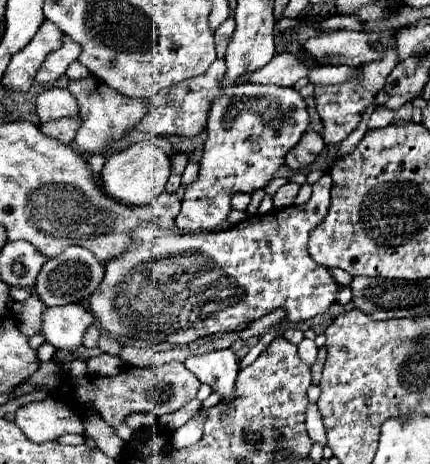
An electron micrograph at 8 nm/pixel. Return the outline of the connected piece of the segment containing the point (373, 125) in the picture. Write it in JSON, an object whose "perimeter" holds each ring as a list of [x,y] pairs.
{"perimeter":[[[378,105],[376,111],[370,115],[370,121],[368,121],[368,129],[378,129],[378,127],[386,127],[394,121],[396,117],[396,111],[388,109],[386,105]]]}

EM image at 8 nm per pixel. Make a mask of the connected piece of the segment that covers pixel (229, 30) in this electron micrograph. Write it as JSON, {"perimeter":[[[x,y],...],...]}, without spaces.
{"perimeter":[[[228,17],[228,19],[216,29],[216,53],[218,53],[220,59],[224,59],[224,53],[226,53],[226,47],[228,47],[230,37],[232,37],[232,33],[234,33],[234,27],[236,27],[234,17]]]}

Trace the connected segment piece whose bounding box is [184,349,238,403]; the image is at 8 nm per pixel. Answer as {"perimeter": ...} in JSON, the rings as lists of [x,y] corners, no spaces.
{"perimeter":[[[220,349],[198,357],[188,357],[184,365],[202,383],[212,385],[212,389],[222,395],[222,403],[232,395],[234,381],[238,375],[238,359],[232,349]]]}

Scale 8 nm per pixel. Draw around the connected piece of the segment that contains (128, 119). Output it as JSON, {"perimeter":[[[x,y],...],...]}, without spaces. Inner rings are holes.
{"perimeter":[[[84,77],[78,81],[68,83],[68,91],[76,97],[80,107],[80,129],[76,133],[76,147],[82,153],[110,153],[110,145],[116,139],[122,139],[128,131],[134,129],[134,125],[146,115],[148,111],[148,99],[132,99],[126,95],[120,95],[112,91],[104,81]]]}

